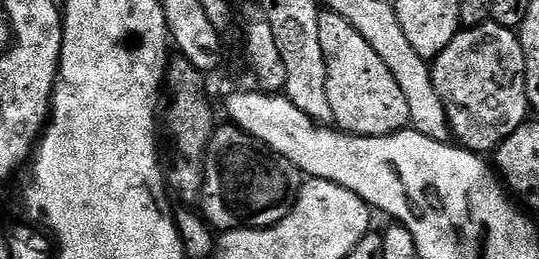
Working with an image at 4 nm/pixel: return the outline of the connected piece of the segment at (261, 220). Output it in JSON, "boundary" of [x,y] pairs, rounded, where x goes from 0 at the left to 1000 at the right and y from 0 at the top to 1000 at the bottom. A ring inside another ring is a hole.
{"boundary":[[[404,479],[397,494],[380,587],[380,687],[369,780],[369,807],[378,849],[403,892],[494,884],[518,865],[547,799],[551,761],[558,745],[562,710],[558,656],[547,645],[547,629],[540,629],[540,614],[518,598],[458,506],[451,506],[442,483],[416,479]]]}

